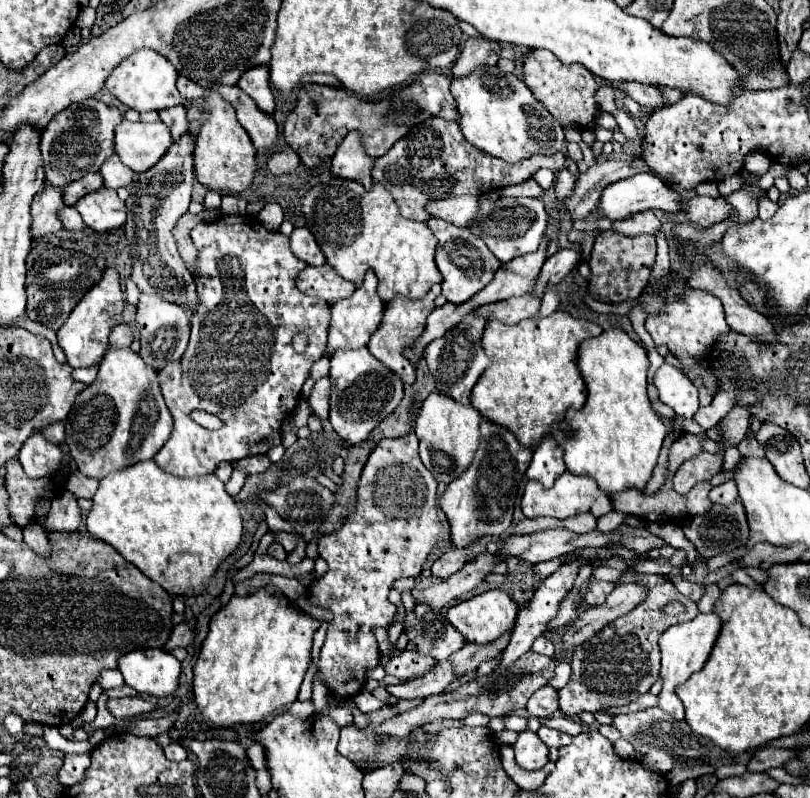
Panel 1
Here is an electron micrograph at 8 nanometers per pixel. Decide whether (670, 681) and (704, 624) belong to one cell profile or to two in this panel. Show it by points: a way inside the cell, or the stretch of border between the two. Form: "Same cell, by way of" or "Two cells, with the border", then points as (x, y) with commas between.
Same cell, by way of (681, 637)

